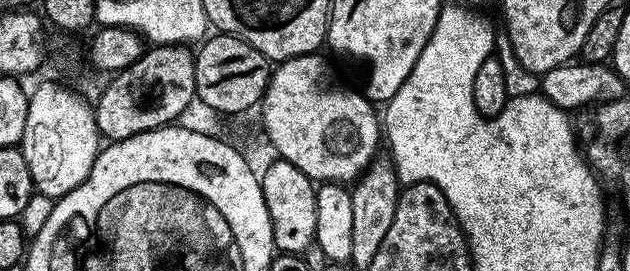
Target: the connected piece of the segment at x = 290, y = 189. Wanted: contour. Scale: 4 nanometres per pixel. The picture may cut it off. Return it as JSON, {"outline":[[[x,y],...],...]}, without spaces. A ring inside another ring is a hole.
{"outline":[[[275,159],[265,167],[260,177],[260,190],[272,224],[272,244],[281,254],[300,255],[316,239],[316,190],[311,177],[307,177],[294,163]]]}

